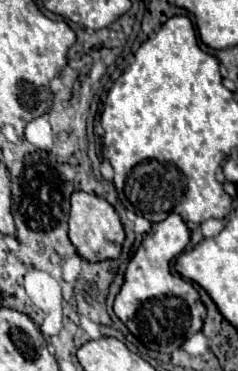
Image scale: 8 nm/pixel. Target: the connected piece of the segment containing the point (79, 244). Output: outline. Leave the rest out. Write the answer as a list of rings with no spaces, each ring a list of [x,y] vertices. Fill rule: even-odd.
[[[76,191],[72,195],[72,207],[70,207],[70,241],[74,243],[78,255],[86,261],[108,261],[108,259],[118,259],[124,243],[124,227],[122,221],[116,213],[116,209],[106,201],[96,195]]]

